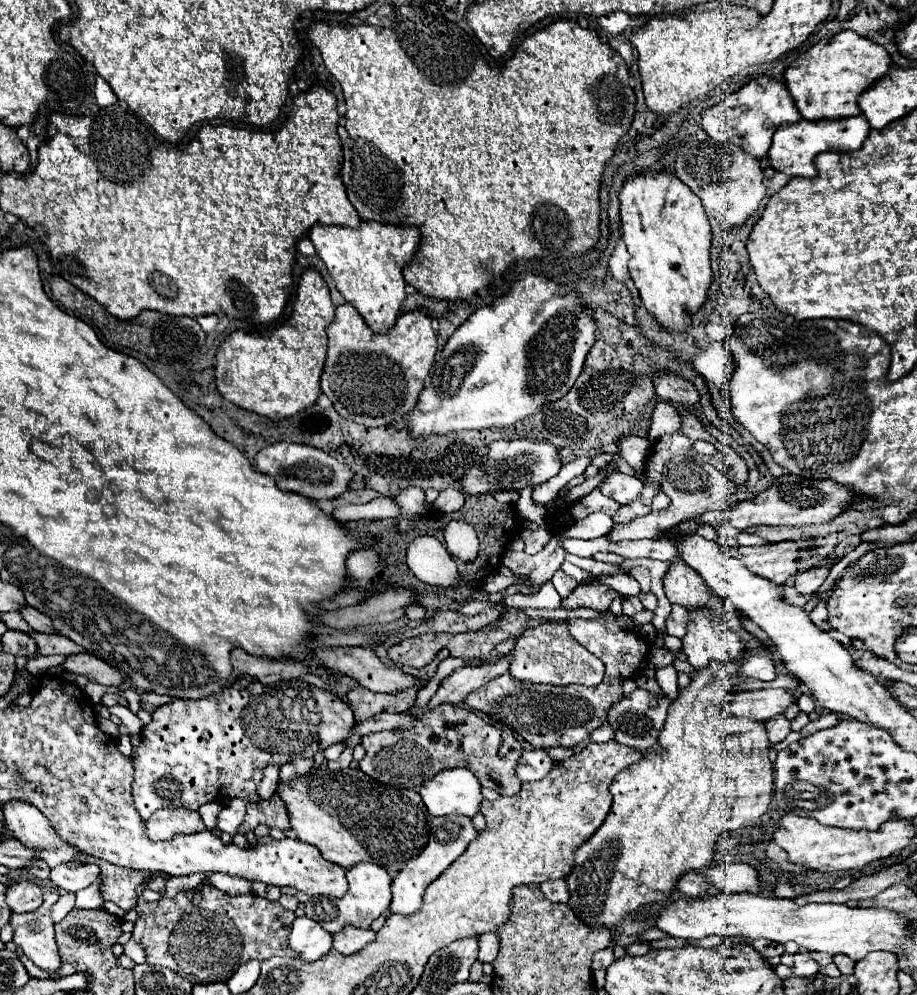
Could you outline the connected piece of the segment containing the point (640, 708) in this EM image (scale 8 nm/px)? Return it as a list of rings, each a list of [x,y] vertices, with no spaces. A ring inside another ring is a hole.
[[[637,688],[633,694],[623,696],[617,704],[611,706],[611,710],[607,712],[607,722],[611,722],[611,730],[615,734],[615,740],[619,744],[625,744],[637,752],[663,752],[663,746],[659,744],[659,732],[663,730],[663,722],[667,718],[667,708],[669,708],[671,700],[665,694],[653,694],[649,690],[641,690]],[[651,700],[657,700],[657,706],[651,706]]]

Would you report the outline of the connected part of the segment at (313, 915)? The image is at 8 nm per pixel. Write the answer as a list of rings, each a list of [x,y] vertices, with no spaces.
[[[357,864],[357,868],[347,870],[347,882],[349,892],[343,898],[315,896],[305,904],[305,916],[321,924],[331,934],[341,932],[345,926],[369,928],[371,922],[385,914],[391,904],[391,876],[385,872],[385,868],[377,864]]]

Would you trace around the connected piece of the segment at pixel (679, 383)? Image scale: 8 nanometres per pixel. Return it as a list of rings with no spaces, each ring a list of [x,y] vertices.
[[[661,374],[655,376],[655,392],[663,402],[673,404],[675,408],[693,410],[693,406],[699,402],[699,394],[695,386],[683,378],[677,378],[673,374]]]

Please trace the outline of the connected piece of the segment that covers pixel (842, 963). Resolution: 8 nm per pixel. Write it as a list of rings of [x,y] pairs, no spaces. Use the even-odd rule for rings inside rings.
[[[837,954],[837,956],[833,956],[833,962],[837,964],[837,968],[841,970],[843,976],[851,976],[851,974],[853,974],[855,962],[849,960],[849,956],[845,956],[845,954]]]

